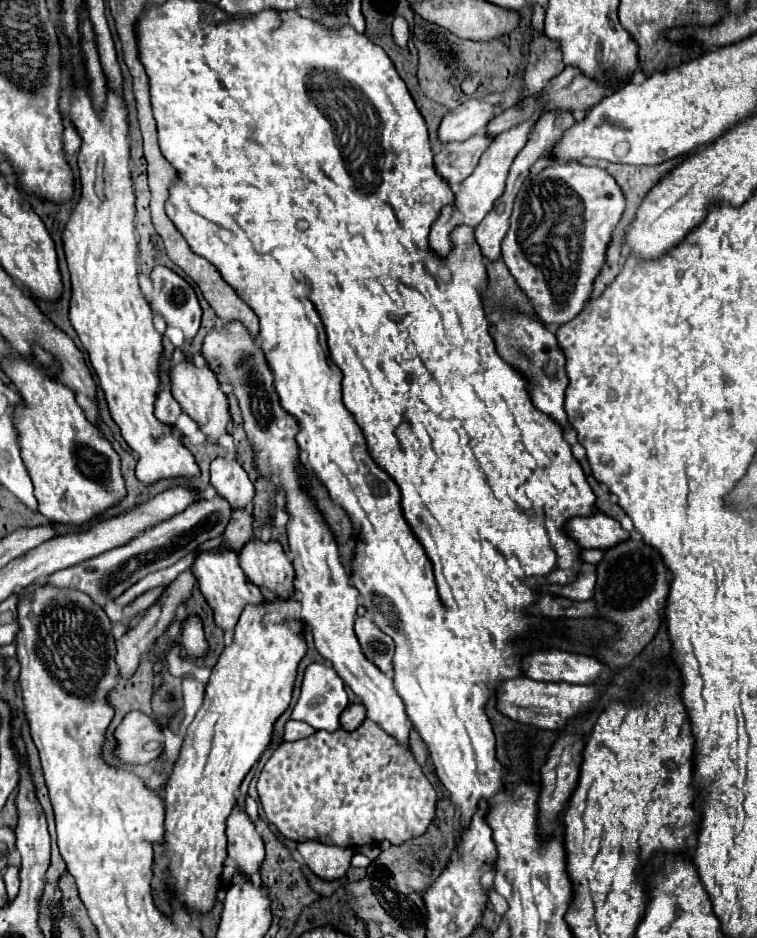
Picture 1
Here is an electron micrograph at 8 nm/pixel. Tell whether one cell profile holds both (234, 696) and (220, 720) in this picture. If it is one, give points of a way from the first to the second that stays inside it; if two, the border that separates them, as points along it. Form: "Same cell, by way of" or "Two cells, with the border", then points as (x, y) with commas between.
Same cell, by way of (229, 710)

